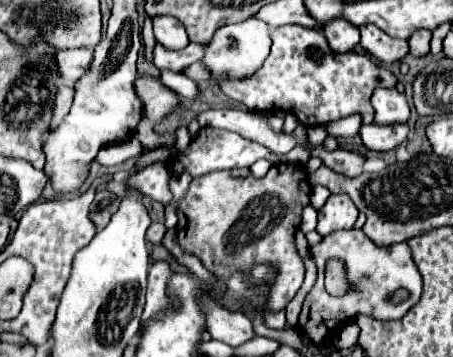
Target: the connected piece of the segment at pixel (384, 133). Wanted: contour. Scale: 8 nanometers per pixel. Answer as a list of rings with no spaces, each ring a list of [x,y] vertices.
[[[362,125],[360,127],[360,137],[366,149],[372,151],[390,151],[396,149],[400,143],[406,141],[408,137],[408,125]]]

